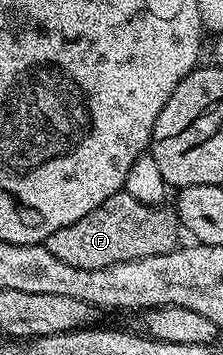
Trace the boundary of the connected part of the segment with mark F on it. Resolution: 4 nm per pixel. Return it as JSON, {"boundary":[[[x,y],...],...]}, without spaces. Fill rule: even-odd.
{"boundary":[[[125,190],[113,193],[97,209],[89,209],[81,221],[73,221],[73,225],[65,225],[65,229],[57,229],[57,233],[49,233],[46,246],[57,261],[65,261],[65,265],[77,265],[77,269],[105,269],[109,265],[117,265],[125,261],[137,261],[141,257],[153,257],[164,255],[176,250],[180,246],[181,228],[174,210],[166,206],[151,206],[142,204],[136,198],[131,197]]]}

